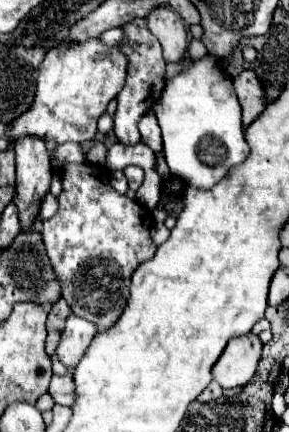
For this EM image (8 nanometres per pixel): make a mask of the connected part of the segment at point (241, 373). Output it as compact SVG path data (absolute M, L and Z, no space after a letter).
M253 333L233 337L219 361L213 365L213 379L223 387L243 387L251 381L261 359L261 339Z

